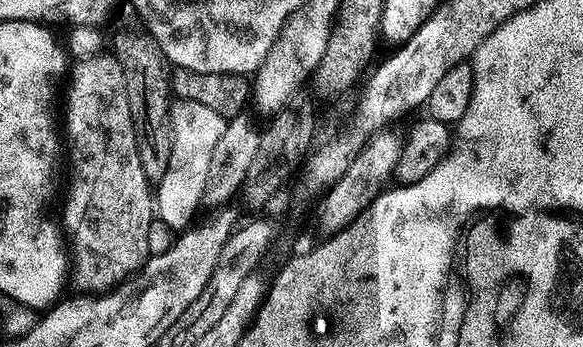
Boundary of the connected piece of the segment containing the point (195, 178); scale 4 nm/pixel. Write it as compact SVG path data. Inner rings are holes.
M176 99L172 103L170 165L166 165L162 181L155 184L154 207L159 219L173 232L185 230L197 218L196 210L202 207L206 177L210 171L210 156L215 143L222 137L225 122L225 116L214 113L206 105L198 105L196 101Z

